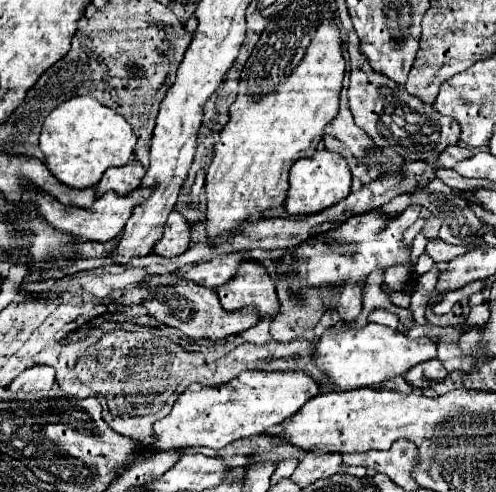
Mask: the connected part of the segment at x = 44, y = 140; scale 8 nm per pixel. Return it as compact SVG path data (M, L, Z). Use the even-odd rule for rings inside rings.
M78 96L62 102L54 108L40 132L40 150L44 152L44 164L48 170L70 188L90 188L96 186L110 166L124 166L134 152L136 134L130 124L116 114L112 108L102 106L90 96Z

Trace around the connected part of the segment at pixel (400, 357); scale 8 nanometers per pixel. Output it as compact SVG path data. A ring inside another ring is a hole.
M368 322L364 328L352 328L344 324L330 326L316 342L312 362L328 378L330 384L340 390L354 388L380 388L384 380L406 374L412 366L436 358L436 344L430 338L406 338L402 332Z

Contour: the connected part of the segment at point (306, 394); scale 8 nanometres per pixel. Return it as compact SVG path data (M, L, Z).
M250 370L238 374L230 384L218 388L208 388L200 384L190 384L178 400L174 402L172 412L154 422L154 442L138 450L138 458L146 458L156 452L168 450L188 450L198 446L224 448L226 444L256 434L276 434L280 424L294 416L312 396L320 392L318 384L304 372L262 372Z

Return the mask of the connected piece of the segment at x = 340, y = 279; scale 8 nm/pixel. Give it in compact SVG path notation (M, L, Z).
M408 206L402 214L390 216L380 210L374 212L362 212L350 216L346 222L342 222L336 228L330 228L318 236L312 236L306 242L312 242L314 254L308 258L298 258L298 262L292 266L298 268L298 280L308 286L332 286L332 284L346 284L352 280L364 280L374 270L388 270L392 266L410 266L414 268L410 260L410 246L404 244L402 234L406 228L414 224L414 220L420 214L420 206Z

